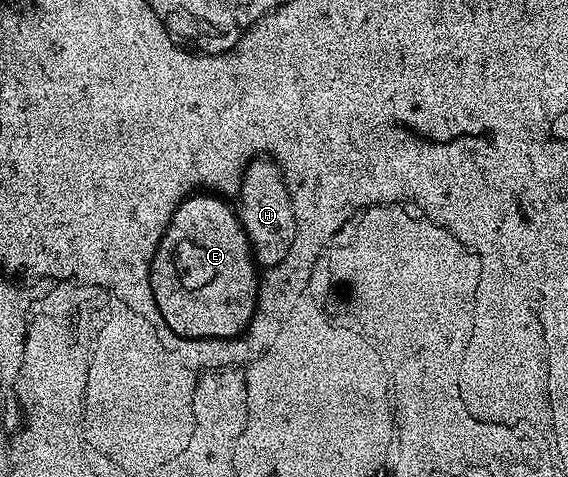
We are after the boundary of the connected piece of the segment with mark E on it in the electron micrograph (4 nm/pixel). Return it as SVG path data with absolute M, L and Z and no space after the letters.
M217 193L188 195L179 209L175 209L149 270L154 308L159 305L189 305L189 281L245 281L245 273L251 273L251 264L255 262L253 248L241 225L238 212L234 208L233 211Z

